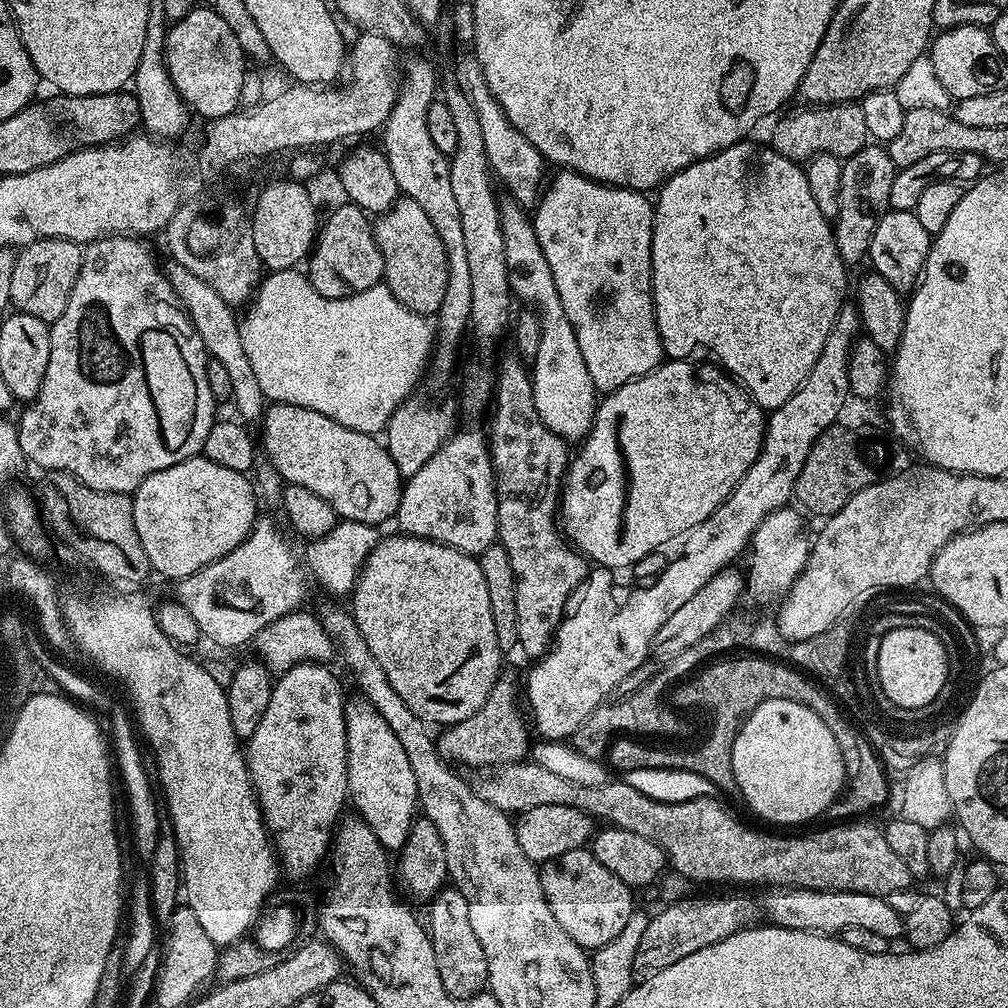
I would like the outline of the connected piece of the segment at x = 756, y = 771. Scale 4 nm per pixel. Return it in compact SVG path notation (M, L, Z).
M774 698L762 702L744 721L736 735L732 753L734 778L739 795L764 820L772 824L800 824L803 820L823 817L828 807L837 801L844 786L842 754L830 726L806 706L793 700Z

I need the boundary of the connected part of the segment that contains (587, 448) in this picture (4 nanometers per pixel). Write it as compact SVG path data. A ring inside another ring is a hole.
M665 359L650 374L639 376L637 380L631 380L618 390L607 393L597 403L596 417L592 428L582 441L584 449L577 456L575 453L571 457L568 471L564 473L564 487L560 494L558 509L559 515L562 517L562 531L568 543L593 565L611 569L630 568L642 558L646 558L646 554L650 554L655 548L662 546L662 542L690 530L694 526L698 526L698 522L710 518L710 514L714 514L714 510L719 504L736 489L738 482L742 482L746 470L750 470L750 466L754 466L754 458L758 458L758 454L762 450L766 423L765 409L756 405L755 400L744 391L743 387L715 363L712 363L713 365L692 363L691 359Z

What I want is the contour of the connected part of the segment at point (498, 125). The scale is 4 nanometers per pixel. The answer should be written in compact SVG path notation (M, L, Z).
M476 76L467 86L466 91L471 98L472 105L478 112L478 122L481 123L482 140L485 143L488 164L493 175L506 186L511 199L516 200L525 208L533 207L540 197L545 179L544 168L546 162L533 143L530 142L508 118L497 99L490 94L483 77Z

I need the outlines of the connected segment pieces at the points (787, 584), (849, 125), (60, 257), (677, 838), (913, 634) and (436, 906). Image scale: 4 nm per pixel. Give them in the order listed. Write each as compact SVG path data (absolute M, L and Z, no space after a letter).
M782 507L777 512L771 512L752 536L750 547L746 552L746 560L748 556L746 596L756 604L775 605L777 601L787 596L792 583L800 577L800 571L806 566L810 536L804 533L799 515L801 516L801 513L795 507Z
M859 103L822 104L801 109L801 112L792 112L789 116L781 115L781 120L773 126L770 147L778 154L797 162L807 162L818 154L830 154L843 162L869 143L870 137Z
M62 238L36 240L24 245L16 252L14 274L10 281L11 307L17 312L34 314L34 318L42 318L42 322L52 325L62 318L62 310L66 310L66 302L70 302L70 290L74 290L83 261L81 245Z
M521 762L518 764L502 764L499 768L494 768L483 773L484 776L480 781L475 781L474 787L483 800L490 802L490 806L494 806L498 810L509 814L519 814L526 810L534 810L534 806L574 806L578 810L587 813L588 816L595 818L597 821L603 822L605 825L613 828L621 828L622 830L634 830L634 834L642 834L642 838L650 838L650 842L654 842L664 852L665 861L680 876L685 876L688 880L697 880L700 884L732 884L728 886L744 886L740 884L768 884L764 886L779 886L781 888L813 888L814 890L822 890L823 892L857 892L858 894L874 894L875 896L887 896L894 890L902 890L903 888L913 887L914 881L910 870L906 870L906 865L898 858L898 854L894 854L894 850L890 850L883 831L879 827L875 828L872 824L854 824L858 822L836 822L831 826L833 828L820 828L817 832L808 832L805 836L775 836L772 832L759 832L756 828L747 828L740 820L735 820L722 805L719 799L713 797L698 797L693 801L678 802L677 804L656 803L653 798L648 798L645 794L640 794L638 790L627 784L624 778L609 779L602 784L575 784L570 782L570 778L561 778L558 774L546 770L546 766L535 762Z
M887 629L880 636L876 680L886 698L898 707L920 705L934 702L932 695L942 690L940 680L946 676L946 657L944 646L939 638L926 629Z
M445 886L432 897L430 907L426 927L434 946L434 958L438 958L442 986L457 1002L465 1002L488 987L488 963L486 954L482 954L482 942L478 942L470 927L470 906L466 906L466 898L462 898L456 887Z

